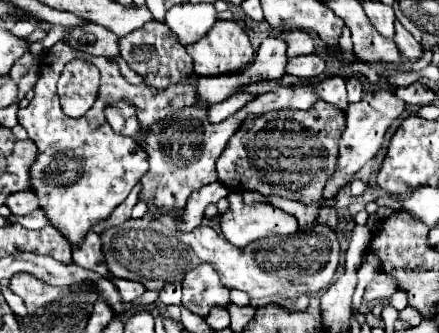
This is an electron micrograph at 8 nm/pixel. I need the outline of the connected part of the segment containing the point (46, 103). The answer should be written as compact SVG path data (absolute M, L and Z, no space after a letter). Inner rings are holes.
M58 41L50 51L42 55L40 79L34 85L34 99L26 109L18 111L18 123L28 131L30 139L38 147L36 161L30 167L30 189L38 197L38 207L44 211L48 223L70 245L76 247L82 245L86 233L96 223L110 217L110 213L128 197L132 187L148 171L146 151L140 149L132 137L124 137L112 131L106 121L104 109L116 101L132 103L138 109L142 131L146 131L152 123L162 121L166 115L170 115L170 111L176 111L176 89L168 87L168 91L162 91L162 99L160 93L150 93L150 103L146 103L146 83L130 85L120 75L114 59L92 57ZM72 59L92 61L94 65L98 65L102 75L98 99L92 109L80 119L64 115L56 95L56 81L64 65ZM164 97L168 99L164 101Z

